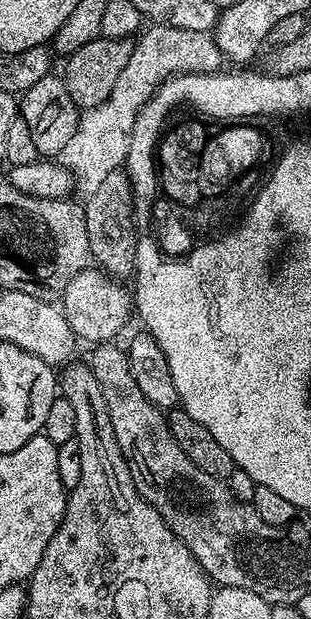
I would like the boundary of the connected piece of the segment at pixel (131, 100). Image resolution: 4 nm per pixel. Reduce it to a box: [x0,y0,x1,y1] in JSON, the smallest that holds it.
[108,24,224,120]

